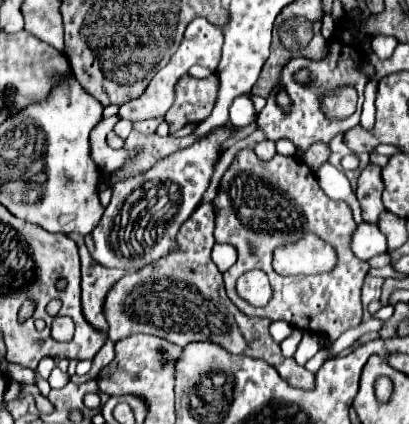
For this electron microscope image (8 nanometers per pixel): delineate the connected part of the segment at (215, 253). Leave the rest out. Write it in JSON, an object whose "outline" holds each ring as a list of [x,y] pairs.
{"outline":[[[214,244],[212,248],[212,260],[220,272],[226,272],[236,262],[236,256],[236,248],[230,244]]]}

